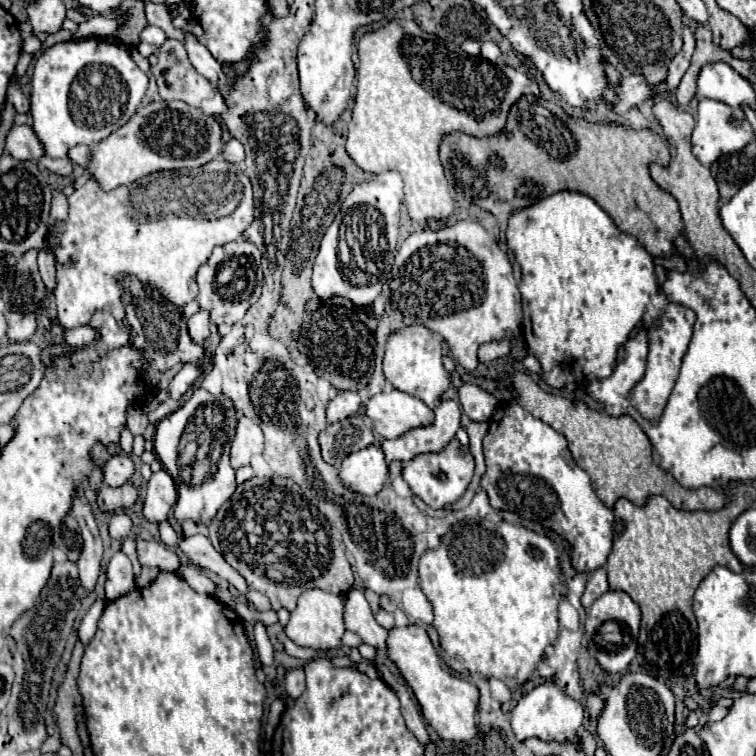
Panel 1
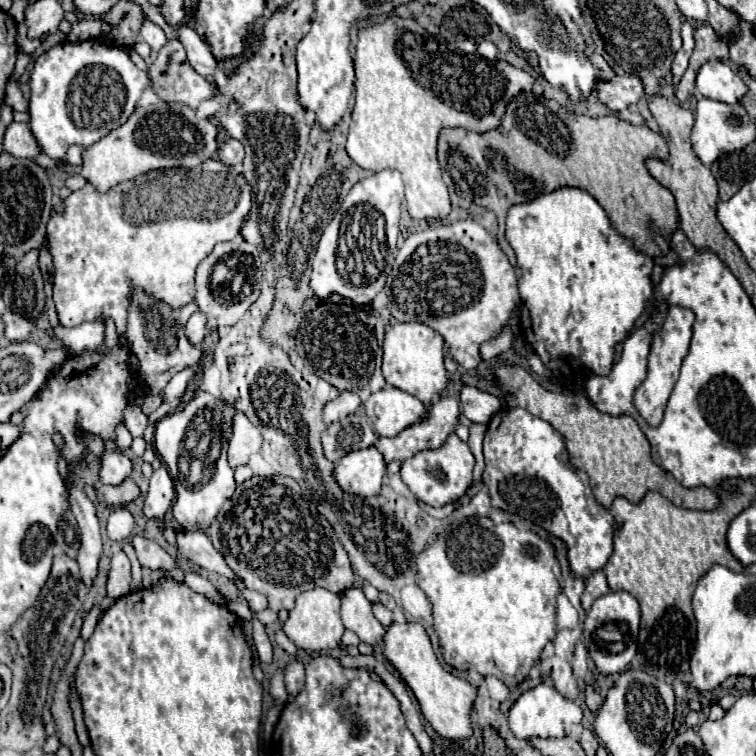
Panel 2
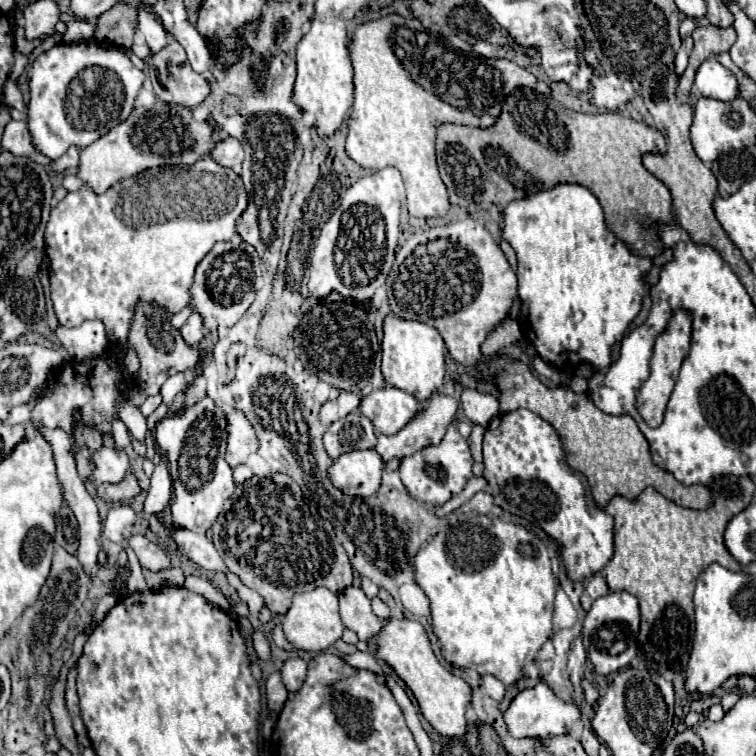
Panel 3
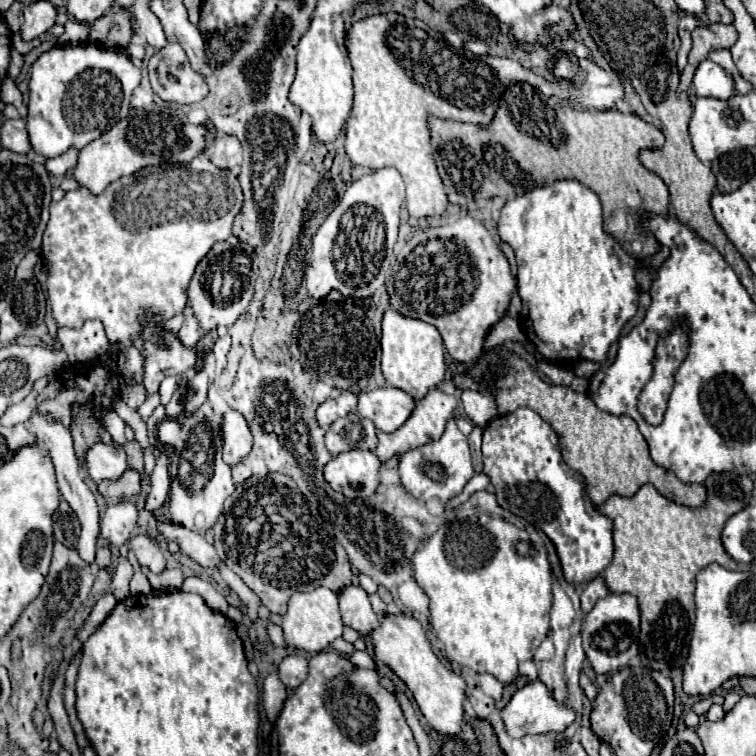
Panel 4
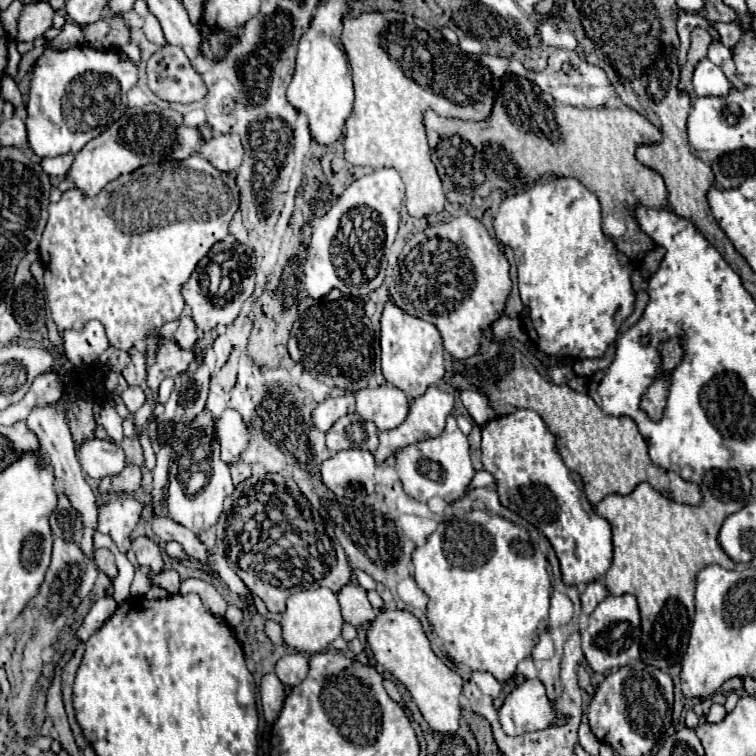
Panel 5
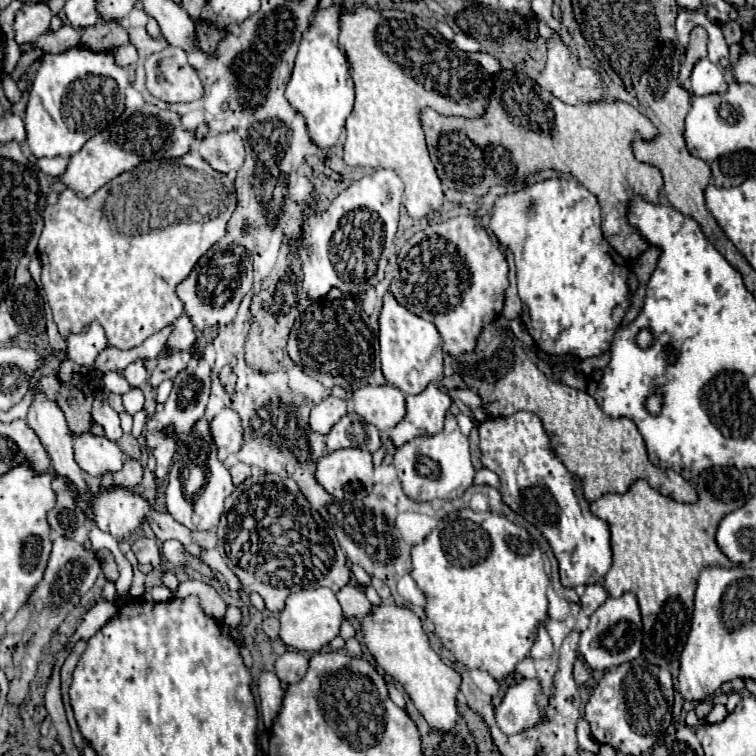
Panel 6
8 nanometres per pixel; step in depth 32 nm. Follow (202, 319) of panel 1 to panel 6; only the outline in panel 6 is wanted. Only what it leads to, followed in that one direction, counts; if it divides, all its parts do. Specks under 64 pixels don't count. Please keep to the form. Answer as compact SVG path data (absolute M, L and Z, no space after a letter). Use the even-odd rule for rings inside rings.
M182 314L182 316L174 322L174 332L170 334L166 346L176 348L176 350L190 350L194 342L196 342L194 324L192 324L192 320L190 320L186 314Z

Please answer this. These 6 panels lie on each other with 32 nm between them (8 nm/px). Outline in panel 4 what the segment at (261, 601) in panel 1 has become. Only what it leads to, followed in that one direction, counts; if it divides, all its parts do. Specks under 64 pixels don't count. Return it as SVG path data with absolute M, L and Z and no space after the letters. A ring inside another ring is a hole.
M222 564L220 566L220 572L222 572L222 578L226 580L226 584L240 596L240 600L246 604L246 608L248 608L248 618L250 620L256 620L258 618L258 608L260 608L260 598L226 566L226 564Z

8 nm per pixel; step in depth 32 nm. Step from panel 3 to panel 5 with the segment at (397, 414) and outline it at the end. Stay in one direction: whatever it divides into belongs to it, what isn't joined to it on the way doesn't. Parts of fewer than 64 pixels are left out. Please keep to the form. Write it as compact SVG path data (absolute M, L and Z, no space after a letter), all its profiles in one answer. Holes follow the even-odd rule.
M396 386L364 388L356 392L356 412L376 424L378 430L398 428L410 410L410 398Z

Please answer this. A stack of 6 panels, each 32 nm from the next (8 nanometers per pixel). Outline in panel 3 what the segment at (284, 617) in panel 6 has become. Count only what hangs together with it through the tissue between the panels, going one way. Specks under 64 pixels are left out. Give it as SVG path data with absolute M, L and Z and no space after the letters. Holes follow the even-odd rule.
M316 588L312 592L294 596L292 608L288 610L286 618L282 620L282 628L284 628L286 638L298 650L322 652L326 648L332 648L336 644L336 640L342 638L342 632L344 632L344 624L338 614L338 596L326 588Z

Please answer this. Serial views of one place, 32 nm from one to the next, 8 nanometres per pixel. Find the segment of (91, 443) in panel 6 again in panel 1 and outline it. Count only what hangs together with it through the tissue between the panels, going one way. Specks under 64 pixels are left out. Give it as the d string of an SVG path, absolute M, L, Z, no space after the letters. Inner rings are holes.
M124 454L112 456L104 466L104 484L108 486L114 486L114 488L124 486L126 482L132 480L132 476L134 476L134 462Z

